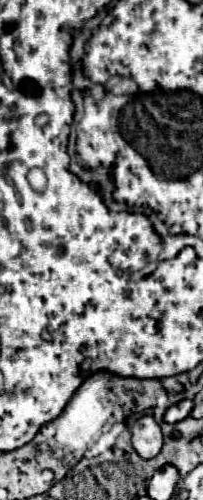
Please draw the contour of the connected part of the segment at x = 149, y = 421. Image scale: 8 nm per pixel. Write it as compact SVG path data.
M142 416L132 426L132 446L144 460L154 458L162 450L162 430L152 416Z

